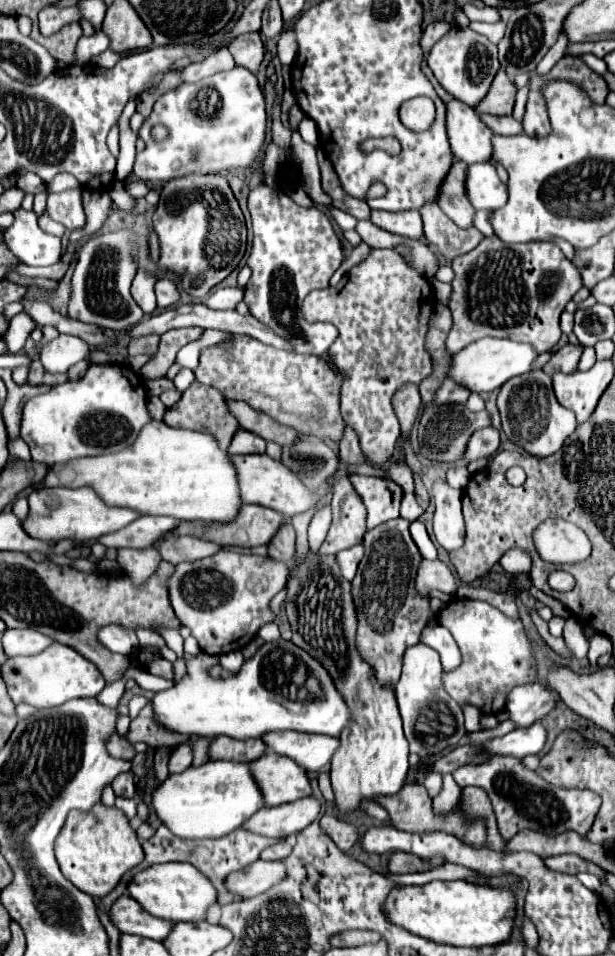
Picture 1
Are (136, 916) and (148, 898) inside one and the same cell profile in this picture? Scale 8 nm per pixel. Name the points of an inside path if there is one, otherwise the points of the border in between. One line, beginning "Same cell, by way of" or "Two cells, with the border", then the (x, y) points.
Two cells, with the border (128, 893), (151, 916), (164, 918), (174, 923)

